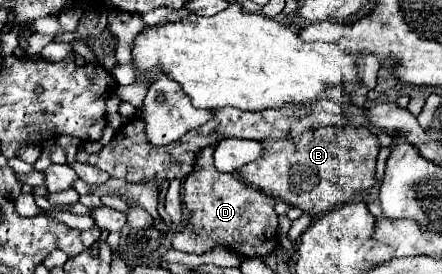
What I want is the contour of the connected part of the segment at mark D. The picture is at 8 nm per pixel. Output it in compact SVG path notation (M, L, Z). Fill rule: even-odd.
M204 147L198 155L192 173L184 181L182 203L190 211L190 227L196 231L194 237L188 233L174 233L172 247L186 253L204 253L214 245L230 247L246 257L262 257L278 245L278 213L274 211L276 201L266 197L260 189L238 181L232 173L220 173L214 169L214 147Z

